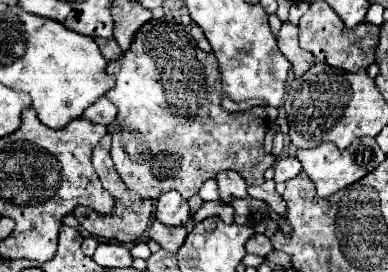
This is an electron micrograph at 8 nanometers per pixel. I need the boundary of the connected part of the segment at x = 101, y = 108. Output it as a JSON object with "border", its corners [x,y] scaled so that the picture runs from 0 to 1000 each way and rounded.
{"border":[[[258,357],[247,379],[237,379],[232,393],[222,393],[222,408],[211,415],[216,438],[237,445],[237,452],[263,452],[263,460],[278,460],[284,445],[294,445],[304,401],[273,364],[273,357]]]}

